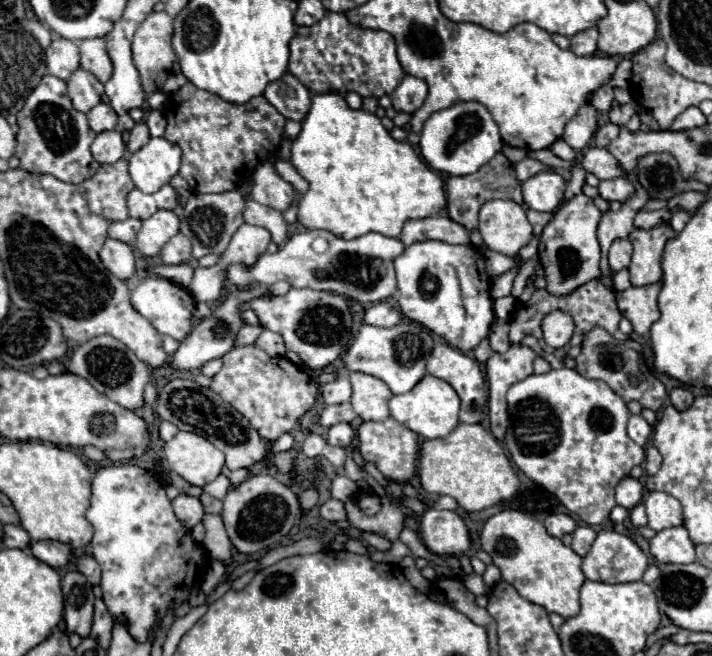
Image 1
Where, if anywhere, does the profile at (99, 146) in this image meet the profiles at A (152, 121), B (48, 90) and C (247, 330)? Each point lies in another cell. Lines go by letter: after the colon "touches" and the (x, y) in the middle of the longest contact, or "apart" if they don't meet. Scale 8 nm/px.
A: apart
B: touches (91, 152)
C: apart

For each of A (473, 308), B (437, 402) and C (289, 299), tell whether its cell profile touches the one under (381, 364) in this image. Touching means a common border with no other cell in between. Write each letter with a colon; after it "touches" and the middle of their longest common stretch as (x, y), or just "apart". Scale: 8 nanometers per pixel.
A: touches (424, 326)
B: touches (412, 387)
C: touches (346, 345)

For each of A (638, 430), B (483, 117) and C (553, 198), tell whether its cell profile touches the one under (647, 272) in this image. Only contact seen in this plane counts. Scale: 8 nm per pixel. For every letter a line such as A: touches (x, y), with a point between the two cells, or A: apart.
A: apart
B: apart
C: apart

